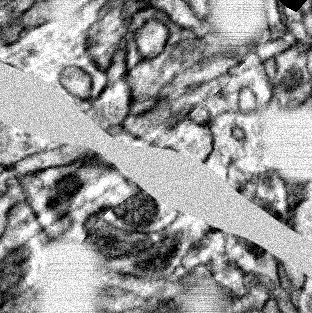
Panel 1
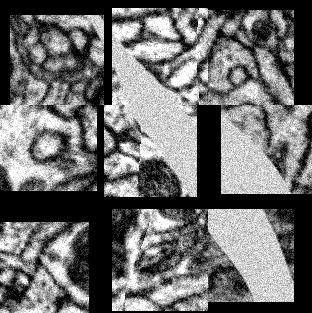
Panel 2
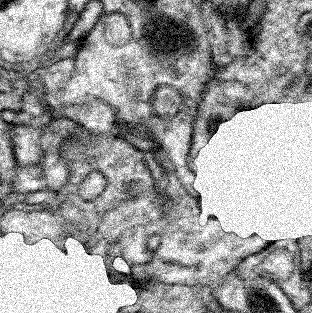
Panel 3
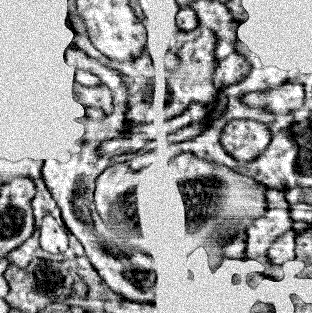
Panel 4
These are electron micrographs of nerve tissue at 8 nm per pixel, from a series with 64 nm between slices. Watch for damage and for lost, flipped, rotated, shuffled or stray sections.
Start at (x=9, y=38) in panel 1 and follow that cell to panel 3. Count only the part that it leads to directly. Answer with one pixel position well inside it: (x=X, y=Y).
(x=85, y=25)

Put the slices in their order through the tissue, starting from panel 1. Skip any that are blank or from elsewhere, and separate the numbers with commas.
1, 2, 3, 4

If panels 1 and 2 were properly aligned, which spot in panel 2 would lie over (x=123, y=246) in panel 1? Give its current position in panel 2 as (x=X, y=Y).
(x=181, y=244)

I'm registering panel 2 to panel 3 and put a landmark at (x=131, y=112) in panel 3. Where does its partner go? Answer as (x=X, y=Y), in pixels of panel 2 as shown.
(x=72, y=128)

